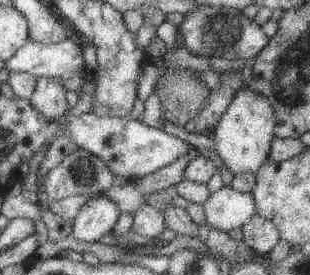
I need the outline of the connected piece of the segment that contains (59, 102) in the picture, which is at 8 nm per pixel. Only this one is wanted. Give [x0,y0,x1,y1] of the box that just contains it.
[31,77,67,119]

